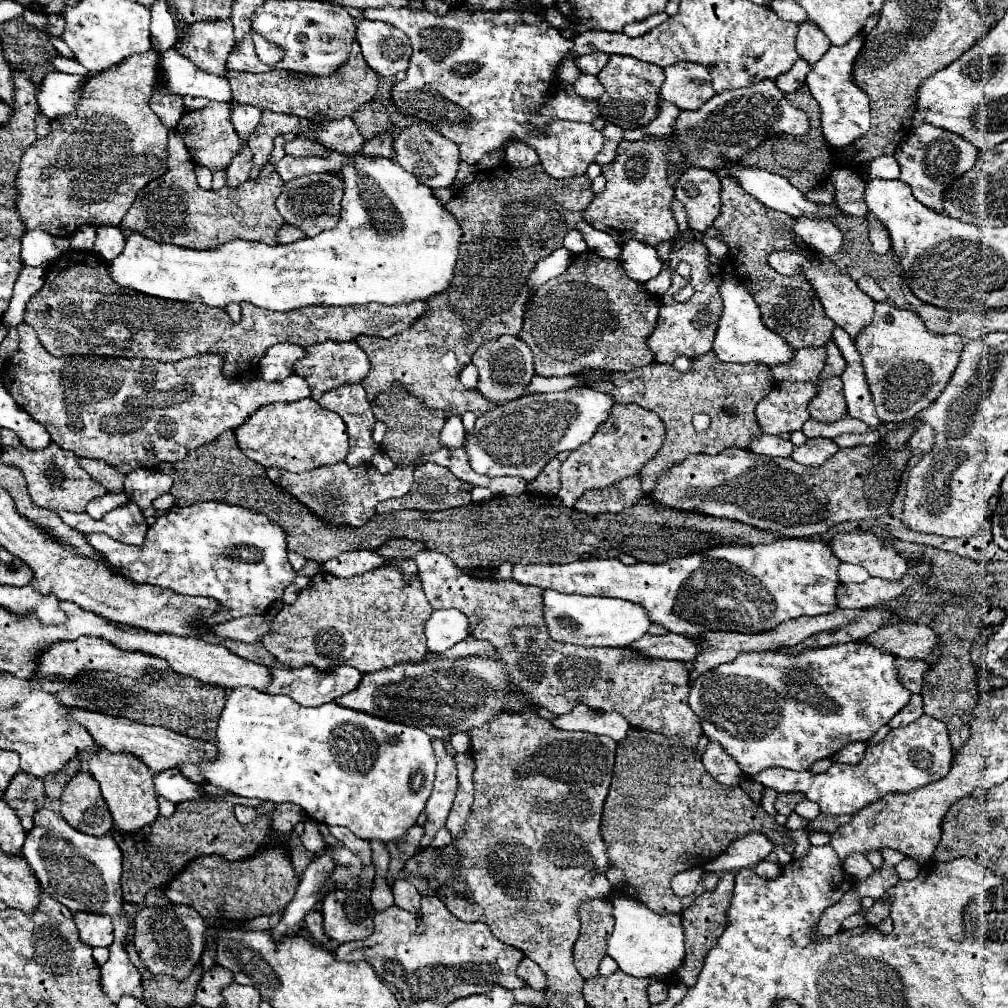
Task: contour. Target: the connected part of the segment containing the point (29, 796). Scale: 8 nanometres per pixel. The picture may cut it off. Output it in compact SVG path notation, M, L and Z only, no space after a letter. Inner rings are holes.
M18 772L10 780L6 792L2 794L2 800L18 814L24 830L28 832L32 828L34 812L44 806L46 800L44 784L34 776L26 776L24 772Z

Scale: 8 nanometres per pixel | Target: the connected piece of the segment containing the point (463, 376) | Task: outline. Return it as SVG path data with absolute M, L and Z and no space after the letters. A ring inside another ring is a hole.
M468 364L468 366L460 372L460 382L462 382L466 388L476 388L478 370L474 368L474 364Z

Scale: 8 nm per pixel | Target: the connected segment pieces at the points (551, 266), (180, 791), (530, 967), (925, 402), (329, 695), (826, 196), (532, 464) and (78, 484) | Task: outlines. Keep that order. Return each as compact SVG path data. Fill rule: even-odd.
M558 248L556 252L552 252L548 258L540 260L534 268L534 274L530 276L530 286L532 286L532 294L534 290L538 290L546 280L560 276L562 272L566 272L566 268L570 266L570 258L572 252L566 248Z
M176 768L172 770L166 770L166 772L160 772L154 776L154 786L156 786L156 792L164 798L168 798L170 802L178 804L178 802L184 802L184 800L192 800L192 798L200 798L204 796L200 792L200 786L198 784L192 784L190 780L186 780Z
M530 958L522 960L522 964L518 966L518 974L524 976L528 986L532 986L534 990L544 990L546 988L546 974Z
M888 302L874 304L874 320L854 338L862 356L866 380L882 422L904 422L928 408L952 378L964 340L960 336L928 336L922 320L910 310L898 310Z
M304 666L304 668L294 668L294 670L292 668L272 668L270 674L272 674L272 680L264 692L286 694L292 700L296 700L300 706L320 706L320 704L332 702L338 696L352 692L362 680L362 674L352 666L336 666L332 670L318 670L314 666Z
M828 182L826 188L812 188L804 194L804 198L810 202L814 200L816 204L832 204L834 202L834 186L832 186L832 182Z
M588 386L566 392L520 396L476 418L472 434L466 432L464 436L462 448L476 474L520 476L532 482L558 452L576 450L588 442L598 426L608 420L612 406L614 398L610 394Z
M48 444L42 450L30 450L24 446L2 448L2 462L8 466L16 466L26 478L32 502L52 512L60 512L60 510L84 512L86 504L92 498L106 494L106 490L78 464L78 456L74 452L62 450L58 444Z

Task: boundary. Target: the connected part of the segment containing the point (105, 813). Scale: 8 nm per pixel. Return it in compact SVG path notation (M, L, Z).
M78 772L60 796L60 814L72 828L90 836L106 836L112 828L112 814L90 772Z

